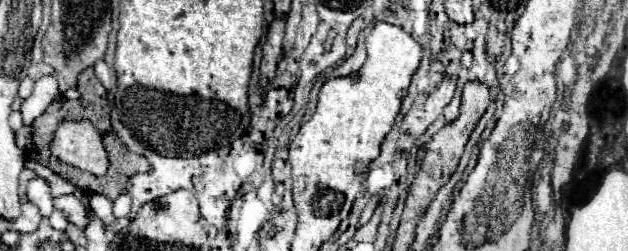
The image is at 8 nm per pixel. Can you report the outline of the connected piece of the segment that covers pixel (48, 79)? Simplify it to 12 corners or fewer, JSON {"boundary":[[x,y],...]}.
{"boundary":[[54,76],[34,82],[22,102],[22,122],[30,126],[58,96]]}

